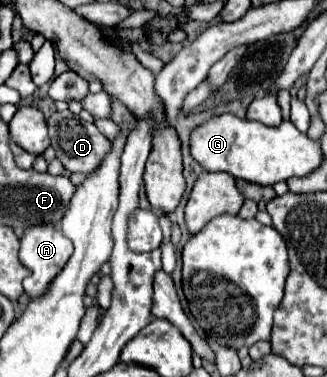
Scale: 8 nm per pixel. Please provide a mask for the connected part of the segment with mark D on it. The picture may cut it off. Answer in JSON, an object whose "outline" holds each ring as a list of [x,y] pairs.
{"outline":[[[56,111],[50,119],[48,119],[48,129],[50,129],[50,139],[52,139],[52,147],[56,151],[56,159],[70,171],[70,173],[84,173],[90,175],[94,173],[104,157],[110,153],[112,145],[108,143],[108,139],[96,129],[94,123],[86,123],[82,121],[78,115],[72,115],[70,111]]]}

